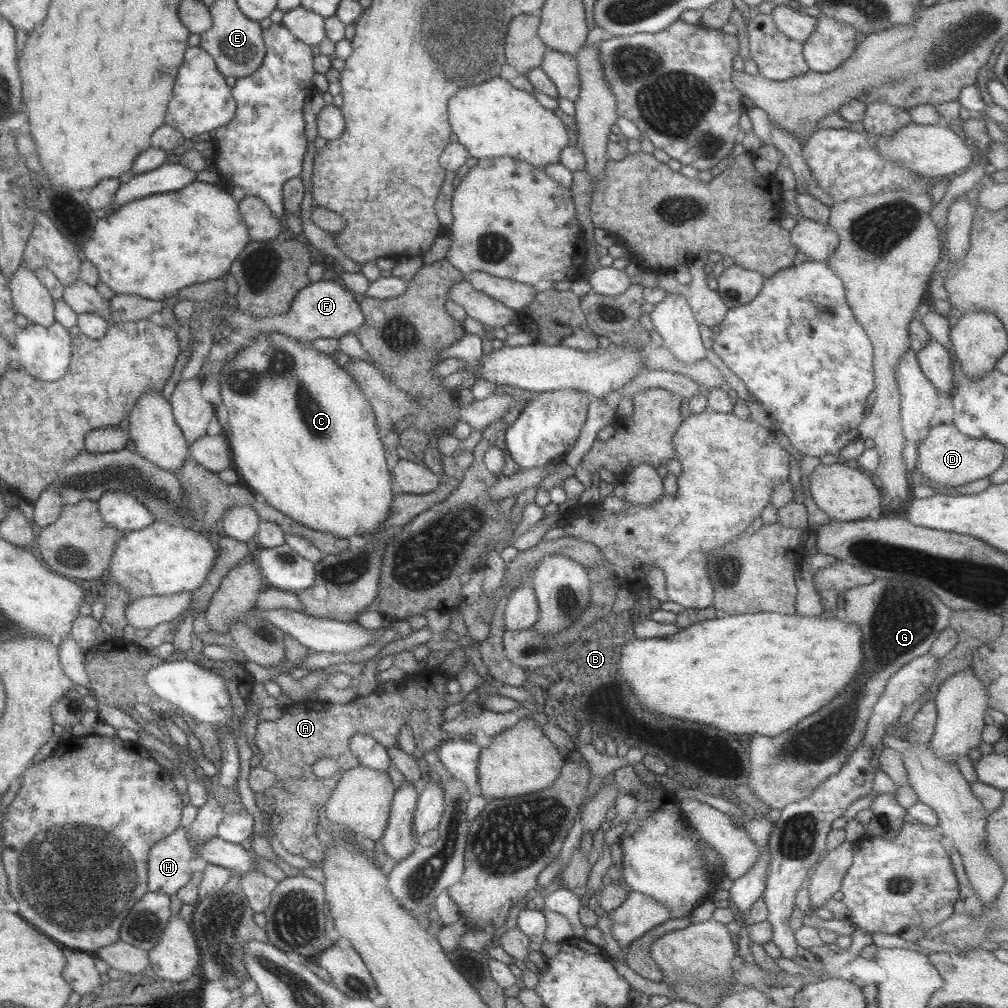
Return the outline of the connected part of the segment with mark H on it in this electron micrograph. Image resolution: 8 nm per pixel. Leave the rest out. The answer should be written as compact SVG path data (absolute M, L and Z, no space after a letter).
M181 826L152 846L147 858L149 890L170 896L177 894L192 878L190 860L195 857L189 832Z

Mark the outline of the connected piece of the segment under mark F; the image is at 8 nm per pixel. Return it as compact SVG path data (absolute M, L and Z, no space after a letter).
M324 277L298 290L286 314L266 317L240 314L240 334L252 338L258 333L278 332L288 337L313 341L318 338L340 338L348 332L356 333L364 324L365 318L352 293L330 277Z

